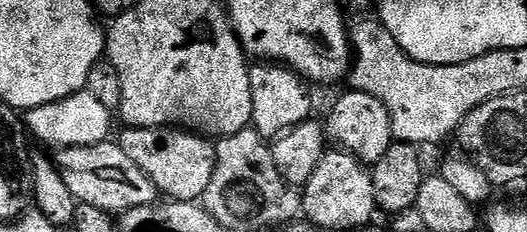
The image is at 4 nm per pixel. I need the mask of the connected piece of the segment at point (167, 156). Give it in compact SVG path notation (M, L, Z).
M125 127L123 131L118 137L120 148L126 150L130 162L150 178L161 197L172 202L196 202L206 194L216 161L216 146L209 137L170 127Z

